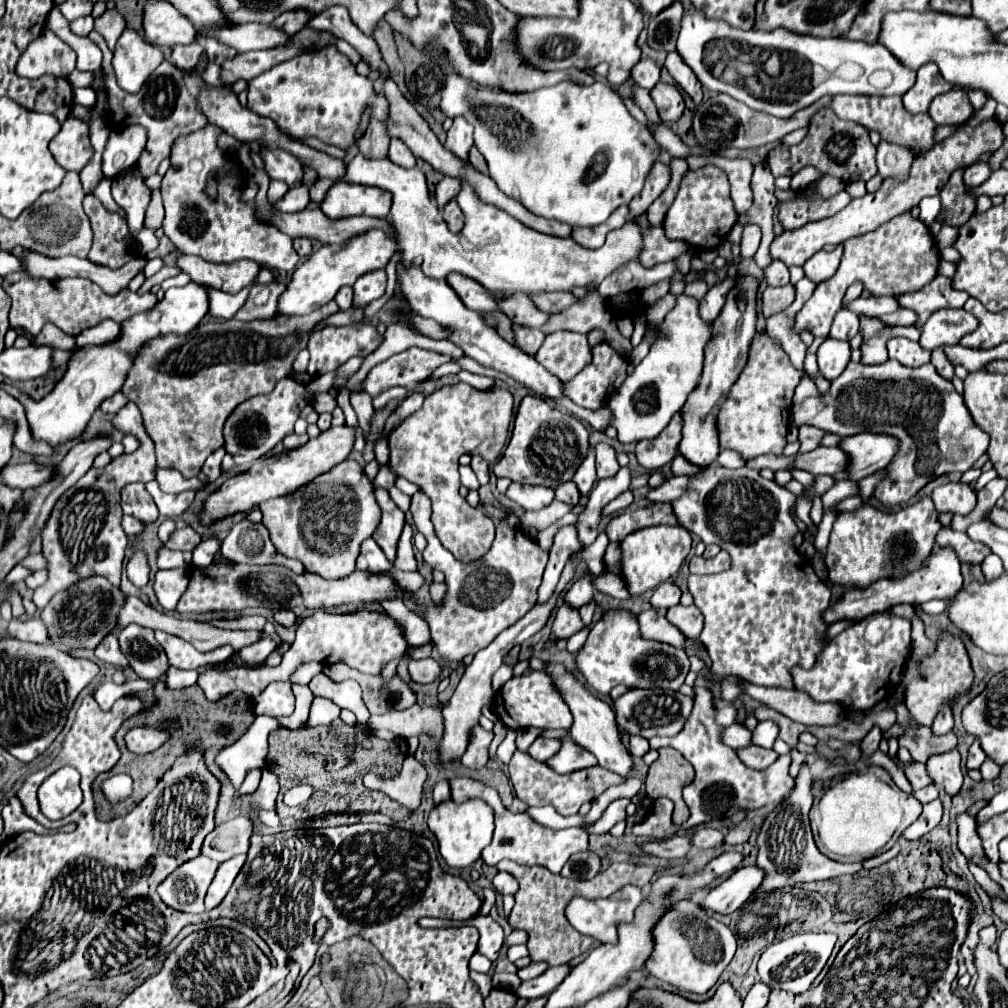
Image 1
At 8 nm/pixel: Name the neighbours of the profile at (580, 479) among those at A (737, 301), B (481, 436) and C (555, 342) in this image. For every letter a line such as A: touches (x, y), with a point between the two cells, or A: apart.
A: apart
B: apart
C: apart

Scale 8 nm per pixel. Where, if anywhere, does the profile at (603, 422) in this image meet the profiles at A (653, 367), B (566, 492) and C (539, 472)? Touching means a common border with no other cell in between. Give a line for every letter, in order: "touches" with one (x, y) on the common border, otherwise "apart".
A: touches (611, 414)
B: apart
C: touches (565, 410)

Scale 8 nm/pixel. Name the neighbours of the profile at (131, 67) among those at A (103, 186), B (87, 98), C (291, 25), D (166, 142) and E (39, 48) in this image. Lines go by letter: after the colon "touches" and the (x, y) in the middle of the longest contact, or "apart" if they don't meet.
A: apart
B: apart
C: apart
D: touches (121, 86)
E: apart

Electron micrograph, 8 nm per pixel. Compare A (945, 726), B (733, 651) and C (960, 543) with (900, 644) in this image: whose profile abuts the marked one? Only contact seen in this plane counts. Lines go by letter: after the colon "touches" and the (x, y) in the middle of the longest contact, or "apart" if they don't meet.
A: apart
B: touches (804, 666)
C: apart

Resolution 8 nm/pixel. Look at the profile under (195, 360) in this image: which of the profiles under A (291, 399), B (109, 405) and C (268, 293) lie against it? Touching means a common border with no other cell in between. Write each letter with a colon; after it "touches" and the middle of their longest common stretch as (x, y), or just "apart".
A: touches (245, 401)
B: touches (124, 395)
C: touches (255, 319)

